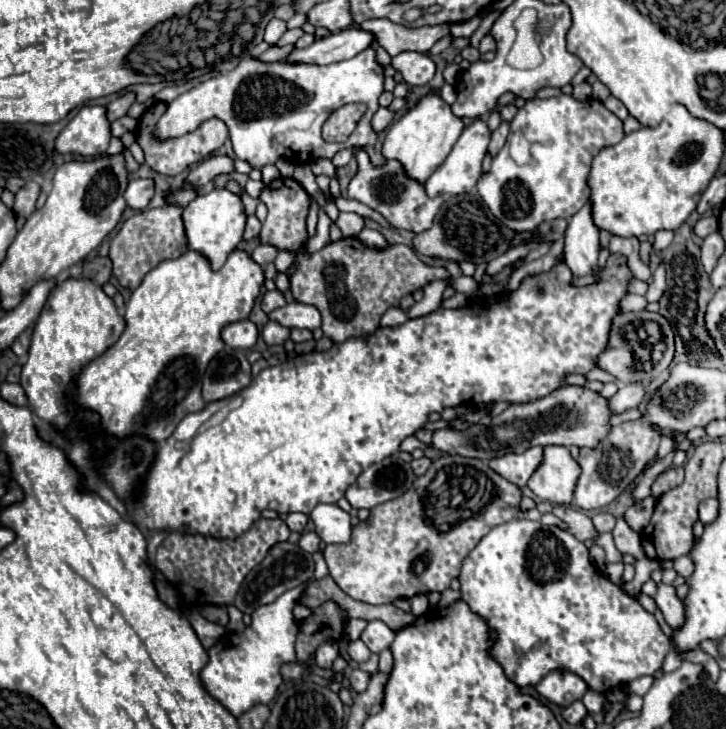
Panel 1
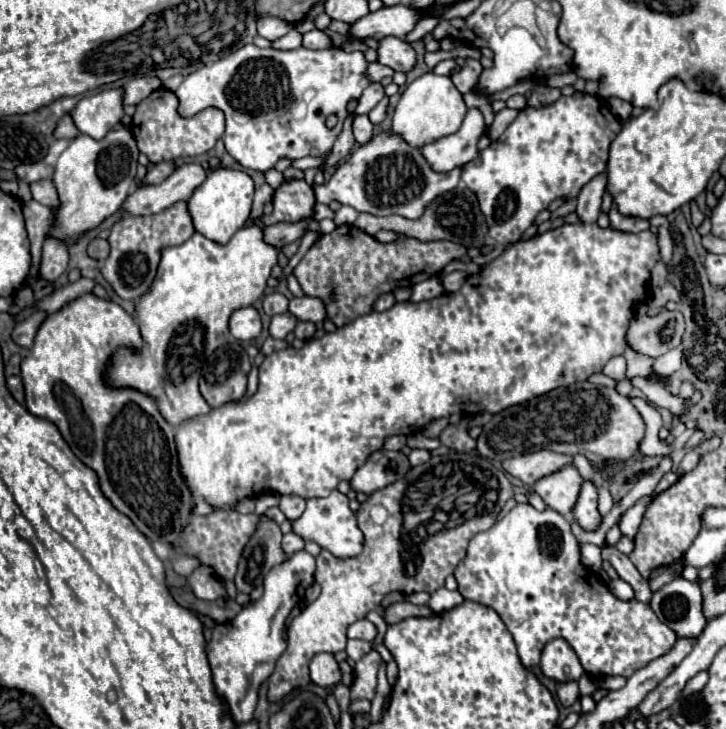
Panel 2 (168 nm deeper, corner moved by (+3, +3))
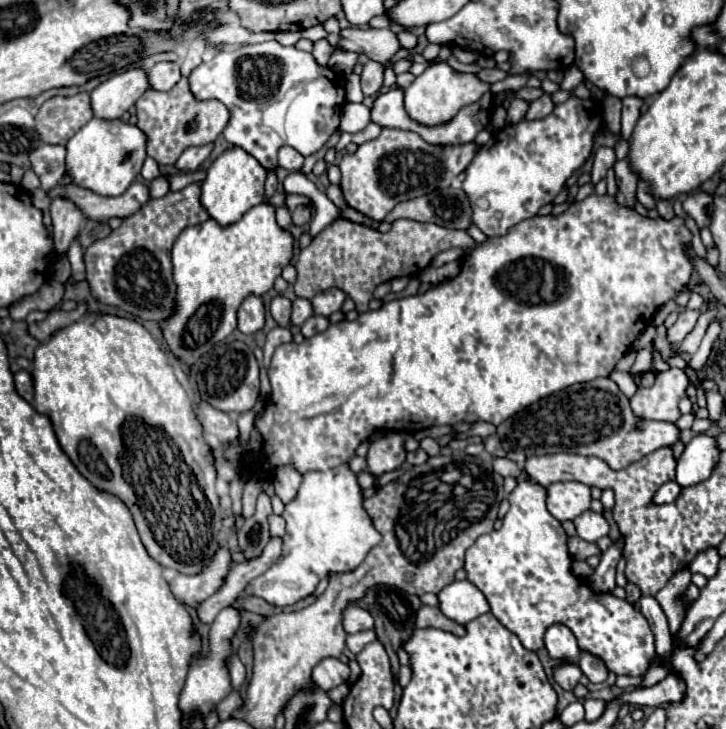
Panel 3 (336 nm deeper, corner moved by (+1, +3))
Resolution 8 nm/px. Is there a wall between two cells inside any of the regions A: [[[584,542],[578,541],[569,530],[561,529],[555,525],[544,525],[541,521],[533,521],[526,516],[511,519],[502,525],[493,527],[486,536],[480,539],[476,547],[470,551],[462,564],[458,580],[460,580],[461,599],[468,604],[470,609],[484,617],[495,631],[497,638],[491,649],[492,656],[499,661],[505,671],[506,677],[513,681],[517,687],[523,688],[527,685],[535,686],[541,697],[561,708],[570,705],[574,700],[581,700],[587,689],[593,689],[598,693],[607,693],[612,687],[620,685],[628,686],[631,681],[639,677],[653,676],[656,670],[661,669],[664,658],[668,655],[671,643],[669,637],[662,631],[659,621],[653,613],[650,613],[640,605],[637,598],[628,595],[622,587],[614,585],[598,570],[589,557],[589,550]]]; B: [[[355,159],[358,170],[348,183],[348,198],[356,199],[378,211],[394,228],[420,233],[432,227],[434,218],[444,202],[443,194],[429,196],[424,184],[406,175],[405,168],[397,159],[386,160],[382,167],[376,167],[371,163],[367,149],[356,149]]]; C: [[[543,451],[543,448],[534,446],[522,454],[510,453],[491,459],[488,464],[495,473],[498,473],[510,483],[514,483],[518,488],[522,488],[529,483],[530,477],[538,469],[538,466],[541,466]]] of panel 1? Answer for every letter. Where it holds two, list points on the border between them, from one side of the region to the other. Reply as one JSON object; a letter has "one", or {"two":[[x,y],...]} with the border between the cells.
{"A":{"two":[[535,686],[550,670],[560,668],[575,672],[589,688]]},"B":"one","C":"one"}

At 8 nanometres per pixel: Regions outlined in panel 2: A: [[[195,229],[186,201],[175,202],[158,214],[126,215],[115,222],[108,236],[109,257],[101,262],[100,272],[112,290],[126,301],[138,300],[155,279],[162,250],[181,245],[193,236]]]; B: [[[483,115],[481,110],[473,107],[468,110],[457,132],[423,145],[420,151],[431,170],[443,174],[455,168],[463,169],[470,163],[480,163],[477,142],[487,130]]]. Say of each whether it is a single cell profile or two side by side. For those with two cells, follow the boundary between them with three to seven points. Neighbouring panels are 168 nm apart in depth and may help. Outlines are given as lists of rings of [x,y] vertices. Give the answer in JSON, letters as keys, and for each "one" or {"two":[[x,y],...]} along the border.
{"A":"one","B":"one"}

